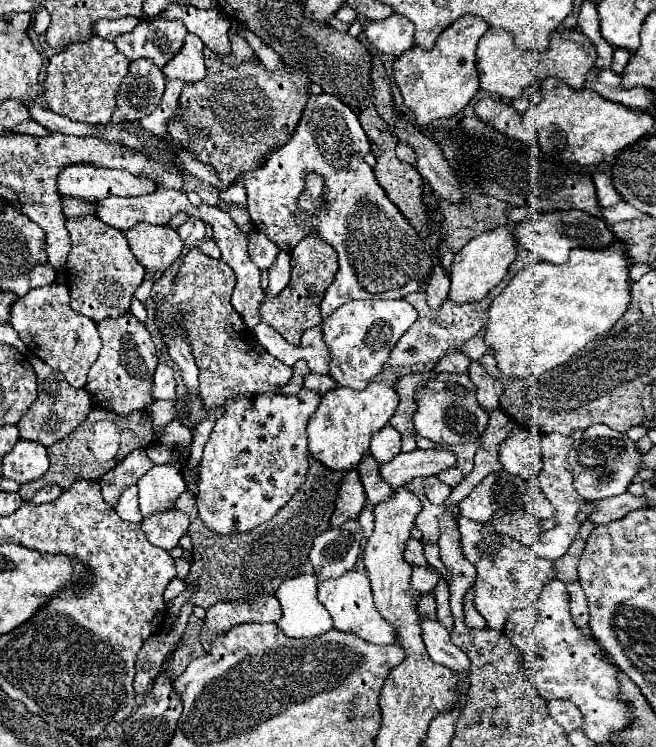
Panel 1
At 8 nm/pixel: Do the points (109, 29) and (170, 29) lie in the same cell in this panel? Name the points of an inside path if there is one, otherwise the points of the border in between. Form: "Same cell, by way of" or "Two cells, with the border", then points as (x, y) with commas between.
Two cells, with the border (115, 43), (115, 40), (119, 36), (122, 36), (127, 32), (132, 32), (133, 28), (135, 28), (135, 26), (139, 24), (140, 19)

